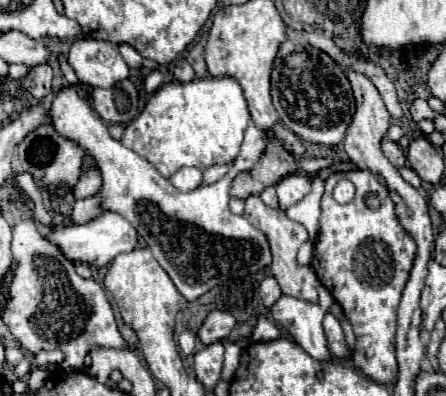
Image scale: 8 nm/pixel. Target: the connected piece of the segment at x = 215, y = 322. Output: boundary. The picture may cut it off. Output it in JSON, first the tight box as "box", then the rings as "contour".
{"box":[198,310,236,346],"contour":[[[212,310],[208,314],[208,318],[204,320],[202,328],[198,330],[198,338],[206,346],[214,344],[214,342],[220,342],[220,340],[224,340],[230,334],[234,324],[236,324],[236,320],[234,320],[234,316],[230,312]]]}

